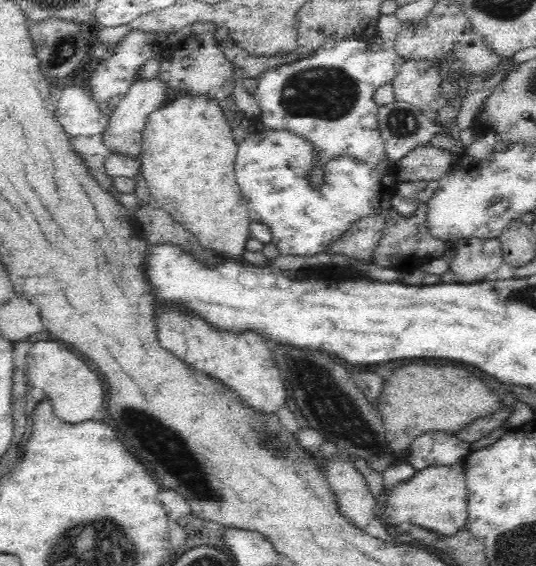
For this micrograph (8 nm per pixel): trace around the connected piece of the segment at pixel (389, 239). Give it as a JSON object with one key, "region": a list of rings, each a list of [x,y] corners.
{"region":[[[419,202],[419,206],[412,215],[404,216],[391,208],[385,215],[385,228],[381,239],[377,242],[369,256],[372,264],[379,264],[382,268],[393,268],[397,271],[420,269],[422,264],[442,258],[451,248],[451,244],[443,240],[436,240],[427,233],[428,205]]]}

